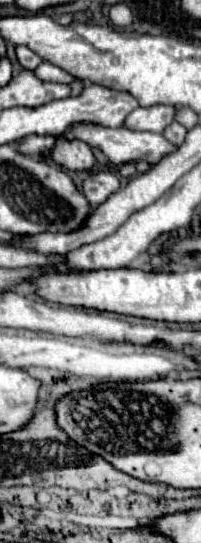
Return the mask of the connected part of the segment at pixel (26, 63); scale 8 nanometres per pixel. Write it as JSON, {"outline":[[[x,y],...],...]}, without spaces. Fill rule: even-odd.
{"outline":[[[23,45],[17,47],[17,59],[19,59],[19,63],[21,63],[25,69],[29,69],[29,71],[35,71],[35,69],[43,63],[43,59],[41,59],[35,51],[31,51],[29,47],[23,47]]]}

